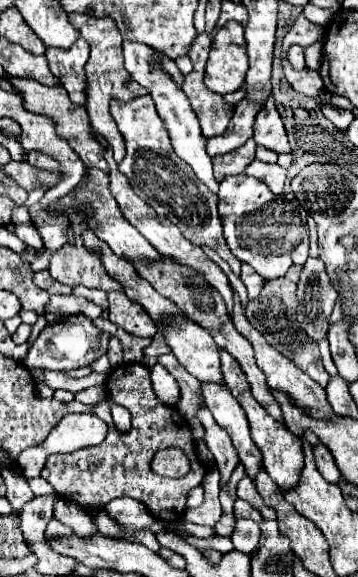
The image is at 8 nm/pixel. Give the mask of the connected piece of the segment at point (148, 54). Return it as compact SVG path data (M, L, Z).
M124 41L124 65L130 77L140 83L142 87L148 89L148 93L152 95L154 103L156 103L156 111L160 115L160 119L164 121L164 127L170 135L174 153L184 159L192 171L196 173L196 177L210 189L213 193L217 194L219 190L219 183L212 175L212 159L206 153L206 137L200 131L200 123L196 119L196 113L190 107L188 97L184 95L184 91L174 83L174 79L160 67L158 61L158 51L144 45L144 43L136 43L136 41Z

